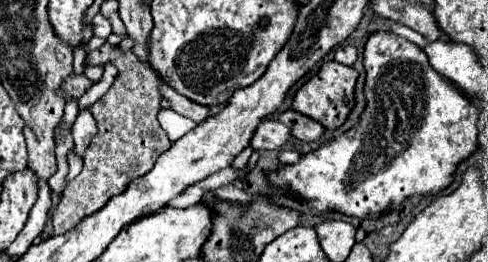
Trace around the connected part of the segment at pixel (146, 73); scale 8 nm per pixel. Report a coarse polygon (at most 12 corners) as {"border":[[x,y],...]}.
{"border":[[103,45],[119,77],[91,105],[99,133],[53,211],[57,235],[171,147],[157,73]]}

